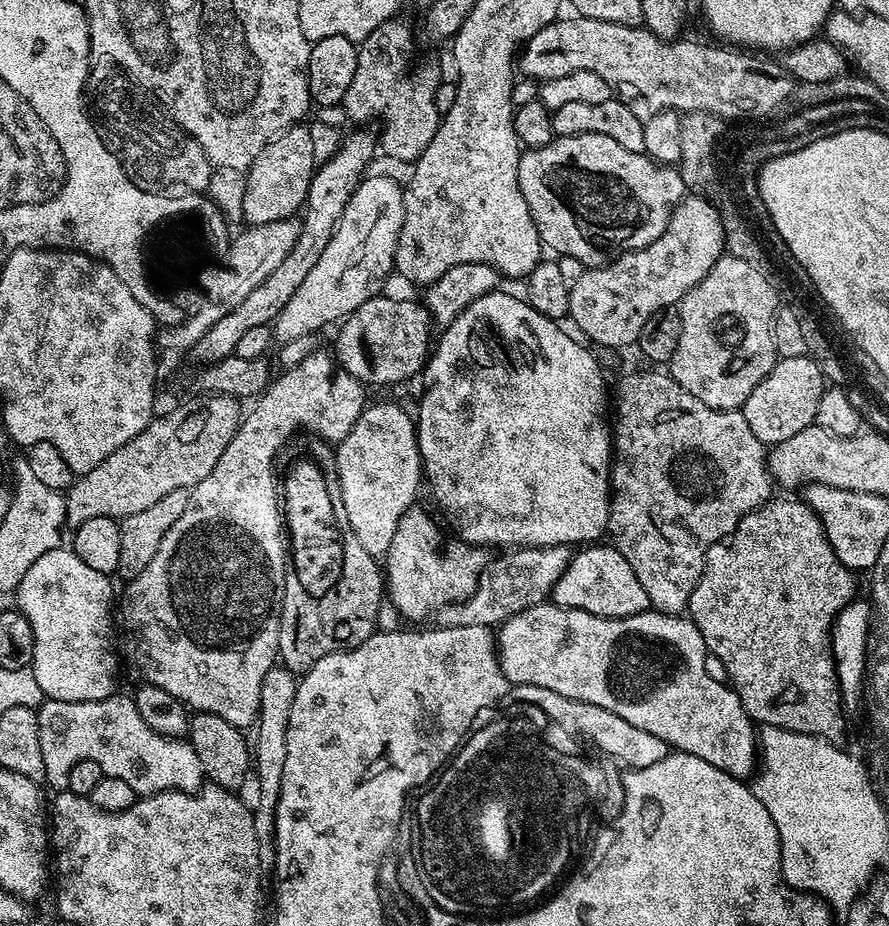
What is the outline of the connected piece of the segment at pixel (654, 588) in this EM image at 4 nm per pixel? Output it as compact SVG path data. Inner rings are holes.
M652 370L656 372L636 372L633 376L624 376L614 388L614 412L616 408L616 420L614 416L614 459L610 469L610 511L608 513L607 531L612 532L611 543L620 551L622 558L630 562L634 574L638 574L638 582L646 589L646 598L649 605L655 611L665 612L671 616L679 616L685 611L690 602L690 594L694 594L694 586L698 586L698 578L702 574L702 566L706 562L706 550L714 546L726 534L746 518L755 508L760 508L766 501L773 499L774 481L768 473L768 452L766 445L754 438L750 426L746 422L743 411L733 410L723 412L717 408L706 406L706 402L698 402L694 394L682 390L673 376L664 370Z

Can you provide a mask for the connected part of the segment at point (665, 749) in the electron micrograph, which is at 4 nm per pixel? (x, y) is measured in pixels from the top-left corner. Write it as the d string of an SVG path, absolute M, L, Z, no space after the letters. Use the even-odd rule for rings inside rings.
M517 684L510 693L515 697L523 697L524 700L538 702L539 706L546 709L548 719L558 722L559 726L566 730L574 730L574 734L598 746L598 750L615 757L628 768L642 770L646 766L654 766L654 762L662 762L662 758L666 758L669 754L669 746L666 742L662 742L662 738L654 738L654 734L646 734L646 730L630 726L630 722L618 718L618 714L602 710L602 706L594 706L590 702L578 702L574 698L562 698L562 694L554 694L554 690L529 684Z

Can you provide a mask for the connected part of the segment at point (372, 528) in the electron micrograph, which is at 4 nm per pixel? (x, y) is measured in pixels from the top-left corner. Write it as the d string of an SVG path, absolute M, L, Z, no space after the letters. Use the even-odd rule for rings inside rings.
M369 403L363 414L354 422L354 430L346 434L344 440L335 445L336 448L336 480L340 483L338 500L346 514L349 526L358 534L358 542L371 556L379 557L392 541L398 522L410 507L410 502L422 488L422 465L420 448L416 444L416 422L413 413L399 408L396 404Z

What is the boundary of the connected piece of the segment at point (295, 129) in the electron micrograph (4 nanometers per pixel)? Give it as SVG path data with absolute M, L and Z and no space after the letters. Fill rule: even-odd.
M307 123L293 124L285 132L279 132L246 169L246 175L243 177L244 197L242 198L245 225L286 220L295 217L303 209L304 200L308 197L310 190L312 174L318 167L314 158L311 132L312 129Z

